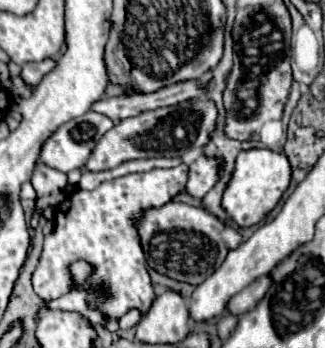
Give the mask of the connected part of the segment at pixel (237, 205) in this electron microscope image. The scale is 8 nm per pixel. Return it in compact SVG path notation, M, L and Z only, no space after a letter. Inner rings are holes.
M266 148L242 150L236 158L234 174L222 194L222 208L240 228L256 226L278 204L288 184L290 184L290 164L282 152L272 152Z

